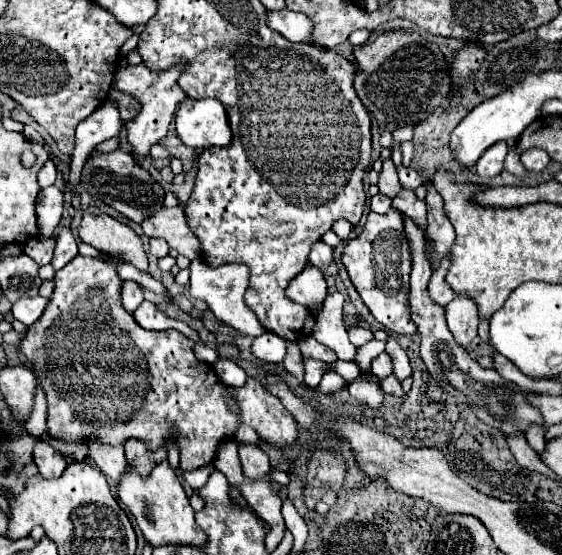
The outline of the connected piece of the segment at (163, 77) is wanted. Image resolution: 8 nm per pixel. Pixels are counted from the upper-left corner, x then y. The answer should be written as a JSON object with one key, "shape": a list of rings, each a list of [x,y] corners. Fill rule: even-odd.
{"shape":[[[129,65],[127,69],[117,71],[115,87],[133,95],[141,103],[141,111],[139,111],[137,117],[133,117],[129,121],[121,121],[123,129],[127,131],[127,139],[131,143],[131,155],[135,157],[135,161],[139,161],[141,157],[147,157],[149,149],[155,143],[159,143],[159,139],[165,137],[177,105],[187,97],[187,95],[183,95],[181,87],[177,85],[177,79],[179,79],[179,67],[157,73],[157,71],[147,69],[145,65]]]}

